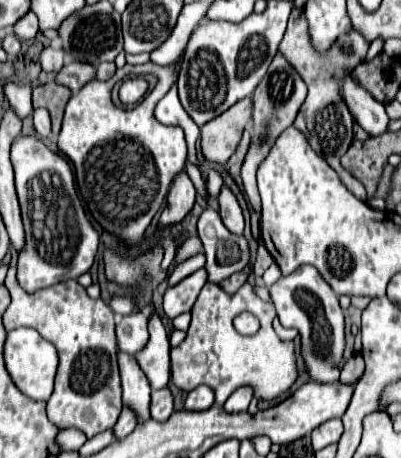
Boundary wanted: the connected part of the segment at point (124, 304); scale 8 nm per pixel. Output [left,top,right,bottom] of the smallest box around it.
[111,296,135,314]

